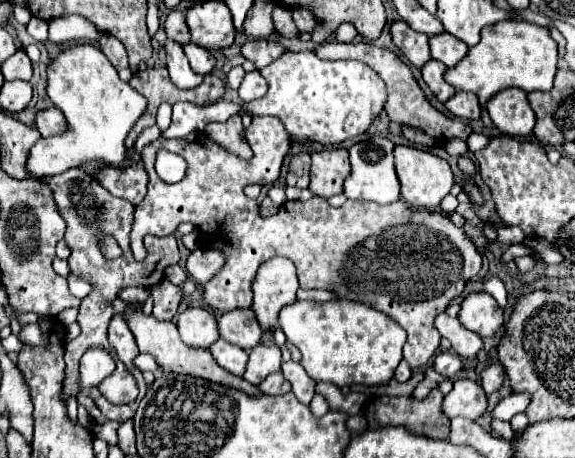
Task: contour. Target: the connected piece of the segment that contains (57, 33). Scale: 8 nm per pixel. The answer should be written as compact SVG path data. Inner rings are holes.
M61 16L49 20L49 40L57 44L69 44L73 40L95 42L99 36L97 28L83 16Z

